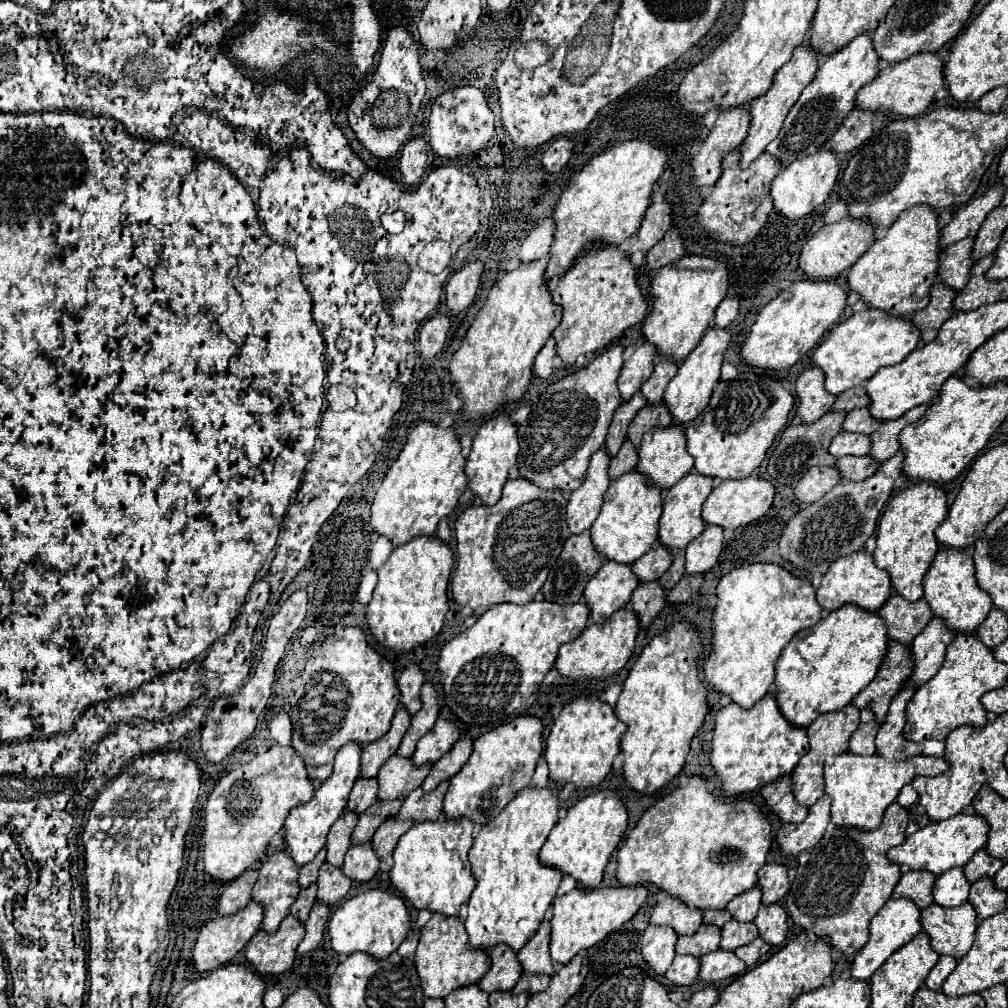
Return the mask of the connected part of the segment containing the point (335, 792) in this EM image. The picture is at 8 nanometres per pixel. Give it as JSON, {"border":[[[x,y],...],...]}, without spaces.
{"border":[[[357,742],[345,744],[335,756],[333,774],[325,782],[321,782],[315,796],[307,804],[291,808],[291,812],[285,820],[285,830],[287,830],[285,842],[287,842],[287,850],[297,866],[311,862],[315,858],[315,854],[325,846],[325,840],[327,840],[327,834],[329,834],[333,822],[339,818],[339,814],[347,806],[347,798],[353,788],[353,782],[359,778],[359,768],[361,768],[361,746]]]}

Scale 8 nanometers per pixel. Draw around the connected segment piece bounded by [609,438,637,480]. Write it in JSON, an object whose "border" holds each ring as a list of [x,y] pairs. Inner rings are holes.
{"border":[[[625,438],[621,450],[609,464],[609,476],[611,476],[611,480],[615,480],[617,476],[633,470],[635,466],[637,466],[637,448],[631,444],[629,438]]]}

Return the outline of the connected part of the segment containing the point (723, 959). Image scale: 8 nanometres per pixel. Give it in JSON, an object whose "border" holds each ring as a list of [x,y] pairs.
{"border":[[[719,948],[719,950],[713,950],[701,958],[699,978],[713,984],[713,982],[719,982],[723,978],[741,974],[743,970],[745,970],[745,962],[739,960],[739,956],[735,956],[733,950]]]}

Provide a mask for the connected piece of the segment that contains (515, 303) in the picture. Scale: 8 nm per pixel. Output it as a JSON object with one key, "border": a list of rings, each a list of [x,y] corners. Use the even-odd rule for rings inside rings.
{"border":[[[549,254],[507,272],[489,290],[487,302],[467,330],[463,346],[453,354],[449,372],[453,384],[463,394],[463,412],[469,420],[479,418],[479,414],[487,418],[525,394],[533,376],[533,360],[561,320],[561,306],[553,302],[545,280],[547,264]]]}

